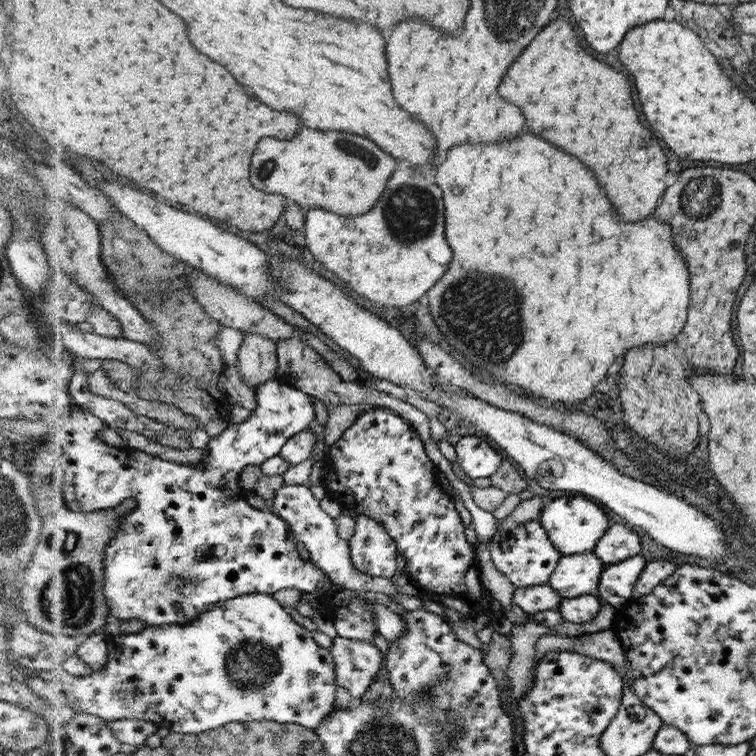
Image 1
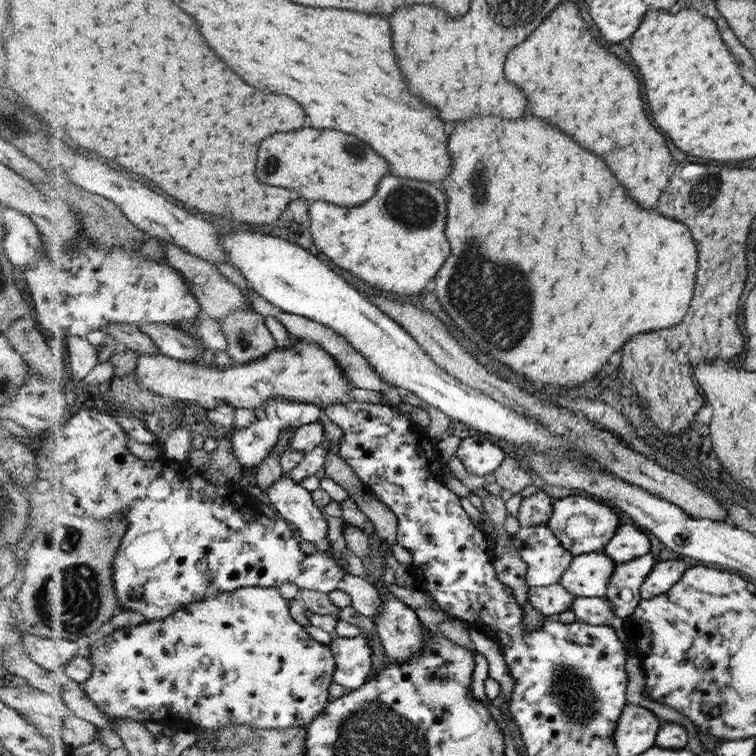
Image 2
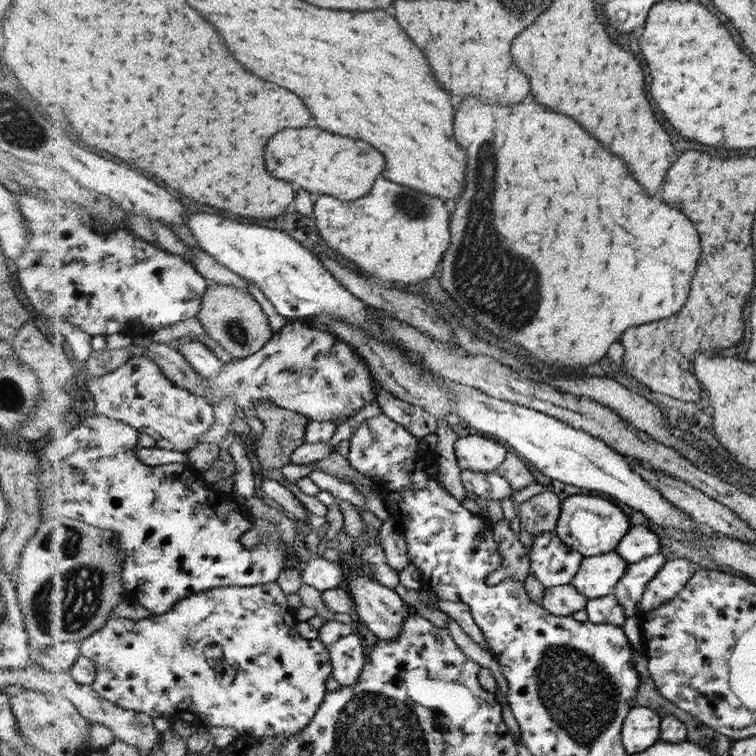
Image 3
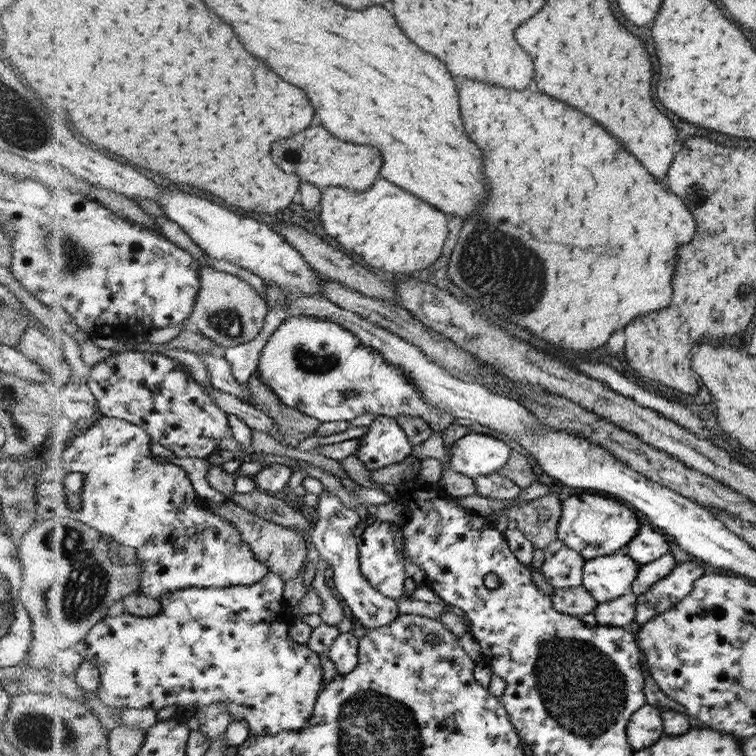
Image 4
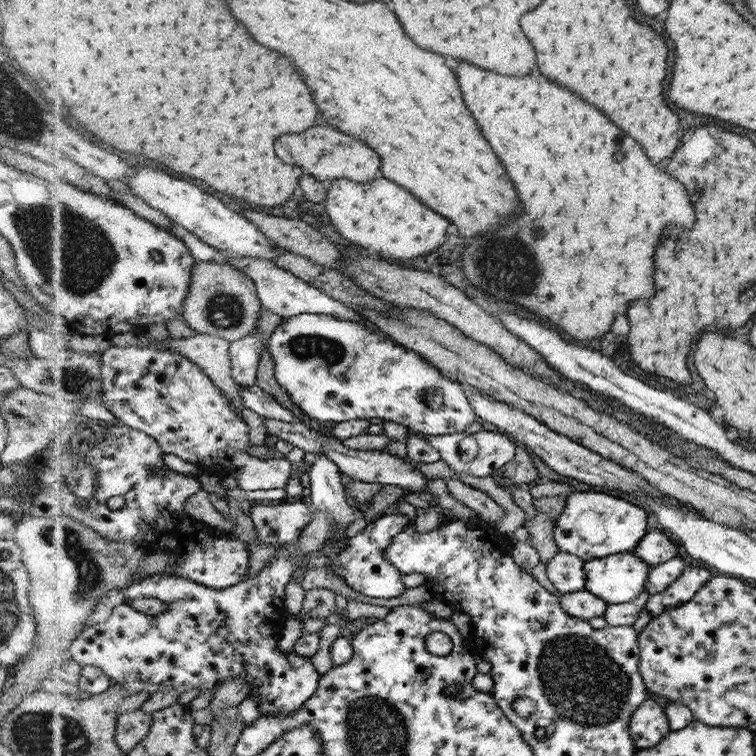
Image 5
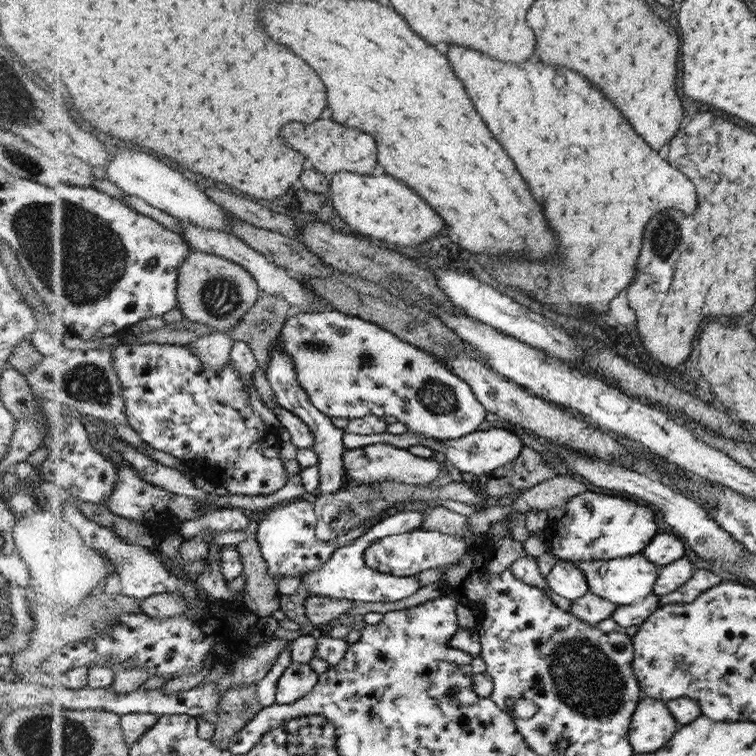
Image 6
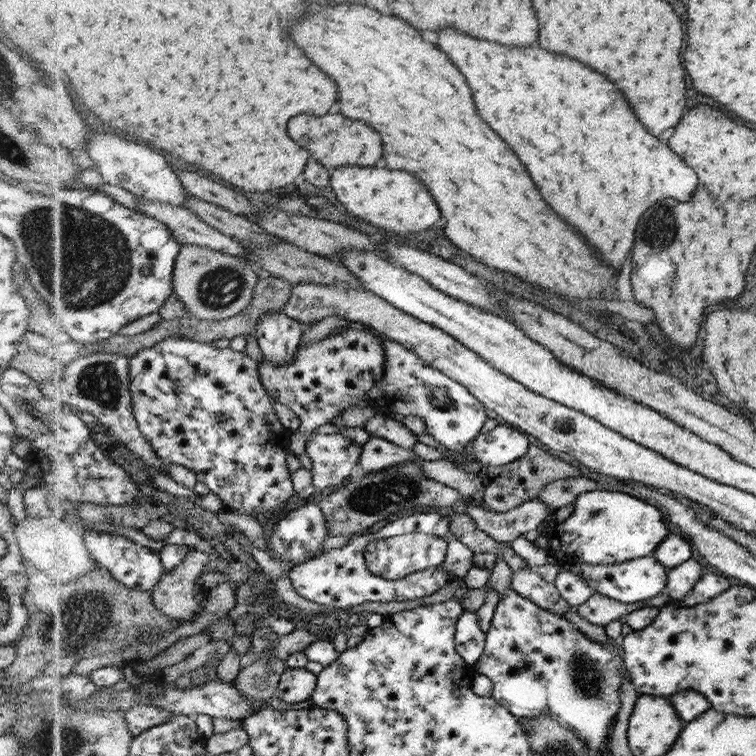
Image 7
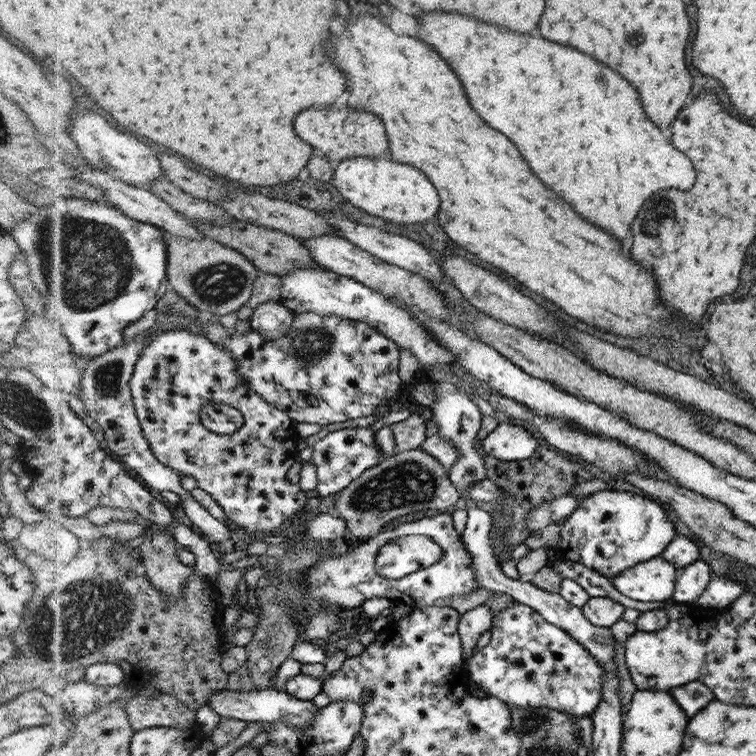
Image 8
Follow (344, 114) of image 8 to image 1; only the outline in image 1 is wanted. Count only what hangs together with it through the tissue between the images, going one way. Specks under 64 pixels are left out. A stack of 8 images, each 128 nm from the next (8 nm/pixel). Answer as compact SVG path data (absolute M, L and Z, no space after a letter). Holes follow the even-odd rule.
M302 128L294 140L264 138L254 156L252 182L264 192L284 194L306 208L328 208L344 216L358 216L370 211L382 196L388 178L398 162L382 152L374 142L348 132ZM272 160L276 170L272 176ZM364 164L374 178L364 178Z

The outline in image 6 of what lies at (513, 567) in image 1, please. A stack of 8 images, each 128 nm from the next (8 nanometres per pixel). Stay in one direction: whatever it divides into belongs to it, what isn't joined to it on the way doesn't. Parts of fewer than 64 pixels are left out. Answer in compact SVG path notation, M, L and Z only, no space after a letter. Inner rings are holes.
M572 561L556 563L546 580L551 590L571 601L589 591L584 573Z

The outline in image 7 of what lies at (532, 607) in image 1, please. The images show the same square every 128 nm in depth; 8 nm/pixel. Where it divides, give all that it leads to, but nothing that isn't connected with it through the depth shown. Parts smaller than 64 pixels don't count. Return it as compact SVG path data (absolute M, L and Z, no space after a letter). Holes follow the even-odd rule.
M594 593L586 602L579 604L578 614L589 623L606 626L610 622L622 619L633 610L636 610L637 604L626 604L617 600L608 598L603 594Z

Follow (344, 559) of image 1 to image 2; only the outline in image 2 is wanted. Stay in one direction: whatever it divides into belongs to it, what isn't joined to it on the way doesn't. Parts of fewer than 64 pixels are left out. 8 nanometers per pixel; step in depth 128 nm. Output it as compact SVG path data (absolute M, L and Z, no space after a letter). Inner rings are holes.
M286 475L284 478L278 480L278 482L275 482L266 493L272 502L271 506L278 515L283 519L290 521L291 524L298 529L300 536L302 536L302 540L314 542L318 552L322 552L335 560L335 558L332 557L330 542L326 538L328 522L326 521L325 516L322 515L323 510L314 504L310 491L303 488L299 481L293 480Z

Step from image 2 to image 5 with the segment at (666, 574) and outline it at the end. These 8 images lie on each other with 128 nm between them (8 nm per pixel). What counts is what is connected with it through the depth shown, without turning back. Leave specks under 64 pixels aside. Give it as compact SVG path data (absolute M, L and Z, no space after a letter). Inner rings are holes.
M688 564L683 574L667 590L651 595L645 610L641 611L639 619L633 624L636 632L640 632L652 620L652 617L688 602L711 577L708 570Z

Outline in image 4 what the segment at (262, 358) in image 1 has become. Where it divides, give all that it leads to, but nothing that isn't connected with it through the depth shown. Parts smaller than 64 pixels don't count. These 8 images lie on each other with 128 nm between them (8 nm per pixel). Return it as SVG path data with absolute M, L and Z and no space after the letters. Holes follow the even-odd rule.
M215 267L201 268L201 274L202 290L190 318L193 327L226 349L252 342L264 330L271 313L269 304L260 296L260 292L247 280Z

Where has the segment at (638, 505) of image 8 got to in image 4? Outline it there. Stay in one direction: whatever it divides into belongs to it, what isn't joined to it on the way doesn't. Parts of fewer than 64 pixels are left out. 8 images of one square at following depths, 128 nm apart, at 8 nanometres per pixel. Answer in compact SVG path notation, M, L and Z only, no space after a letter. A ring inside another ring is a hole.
M596 494L563 497L561 518L557 536L570 549L580 553L585 560L625 551L628 543L637 535L640 522L630 507L622 506L616 498L604 498Z

